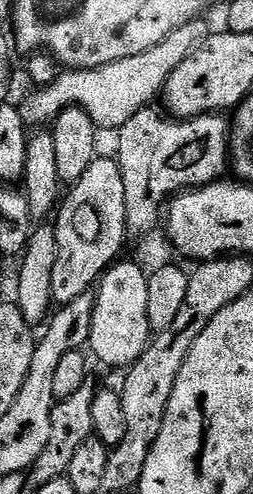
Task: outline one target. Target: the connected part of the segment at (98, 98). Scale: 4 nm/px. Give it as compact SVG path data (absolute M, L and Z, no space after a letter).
M196 19L185 23L185 27L177 27L173 35L165 35L157 47L149 47L149 51L141 51L141 55L129 55L129 59L121 59L113 63L105 63L96 69L77 69L63 71L49 85L36 88L35 94L27 101L25 113L35 123L51 123L69 107L77 106L87 112L93 123L103 131L122 129L137 111L148 108L151 101L160 96L163 84L177 71L177 63L185 59L194 49L209 36L206 20Z

